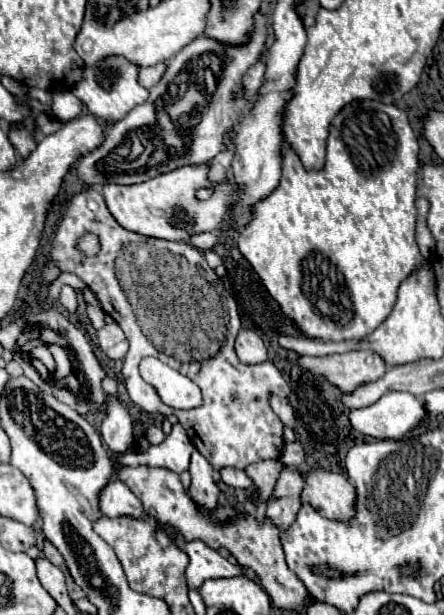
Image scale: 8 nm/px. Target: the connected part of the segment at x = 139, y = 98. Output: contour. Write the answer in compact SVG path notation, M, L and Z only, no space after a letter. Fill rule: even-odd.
M105 58L97 66L85 68L83 78L71 88L71 92L87 106L87 110L107 122L119 122L135 106L143 104L149 96L149 90L137 84L137 66L125 62L125 58Z

